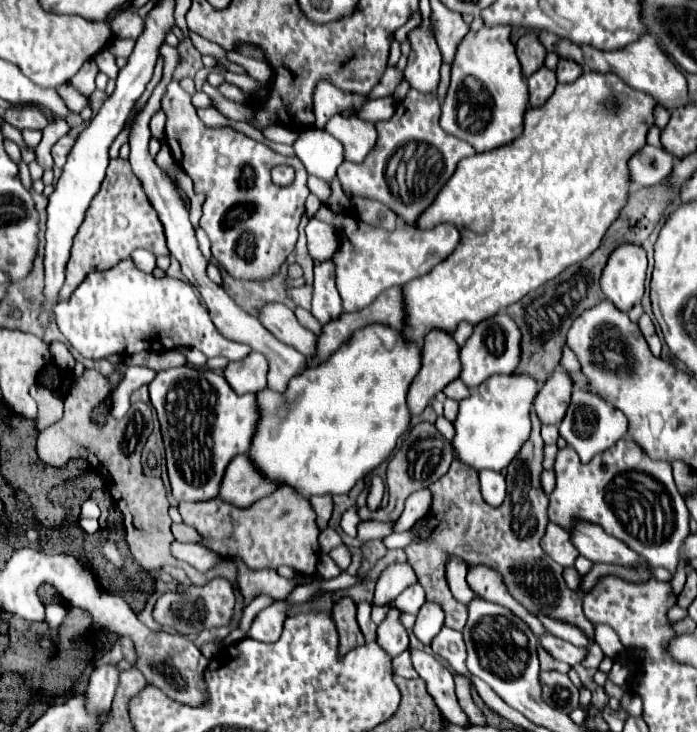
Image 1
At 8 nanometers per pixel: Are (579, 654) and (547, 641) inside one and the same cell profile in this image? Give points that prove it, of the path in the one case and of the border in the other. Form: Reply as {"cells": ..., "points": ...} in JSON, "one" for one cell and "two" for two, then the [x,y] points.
{"cells":"one","points":[[569,659]]}

